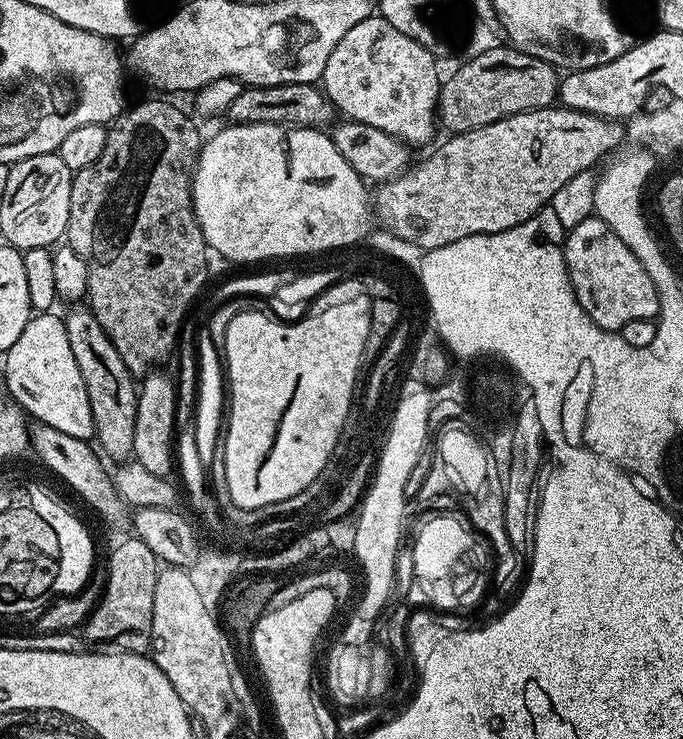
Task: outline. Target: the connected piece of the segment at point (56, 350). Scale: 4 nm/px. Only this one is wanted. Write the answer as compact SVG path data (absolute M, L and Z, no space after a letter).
M44 310L39 314L33 315L32 319L26 322L26 330L22 330L22 334L18 334L18 342L14 342L14 346L10 346L10 350L3 353L4 360L4 384L8 387L8 392L13 396L15 403L29 417L33 416L33 421L50 426L54 430L62 430L62 434L70 434L70 438L78 438L79 440L91 441L93 439L96 427L94 426L94 418L90 410L90 397L86 395L86 382L82 382L82 370L78 370L78 362L74 362L74 350L70 350L70 338L66 338L66 326L63 319L59 315L55 316L55 311Z

